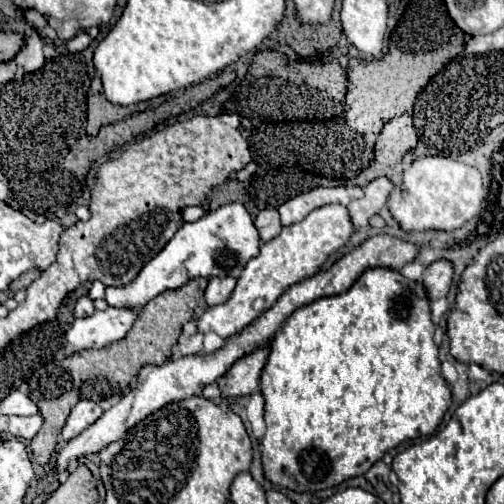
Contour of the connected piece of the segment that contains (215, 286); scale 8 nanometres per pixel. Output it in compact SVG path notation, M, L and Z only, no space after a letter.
M226 276L226 278L210 278L208 288L204 292L204 298L206 298L208 306L218 306L218 304L228 302L234 288L236 288L236 278L230 278L230 276Z

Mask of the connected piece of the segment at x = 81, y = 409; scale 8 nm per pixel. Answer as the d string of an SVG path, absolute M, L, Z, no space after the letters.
M80 400L72 408L72 412L70 412L68 420L66 420L66 426L62 428L62 440L68 442L68 440L76 438L88 426L92 426L100 416L102 416L102 408L96 402L92 402L92 400Z

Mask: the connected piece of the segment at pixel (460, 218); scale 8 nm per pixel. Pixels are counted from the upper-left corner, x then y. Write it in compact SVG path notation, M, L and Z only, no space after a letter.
M426 156L416 158L414 164L404 172L404 182L388 198L388 210L404 232L452 232L472 220L482 210L484 200L486 188L476 168L444 156Z

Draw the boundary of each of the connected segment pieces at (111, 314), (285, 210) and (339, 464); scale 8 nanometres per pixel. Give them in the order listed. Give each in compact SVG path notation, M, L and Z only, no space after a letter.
M108 306L104 312L94 312L94 316L76 320L66 332L68 344L76 348L76 352L86 348L102 348L116 340L122 340L128 330L134 326L138 314L132 308L114 308Z
M338 186L338 188L314 188L310 192L298 194L292 200L284 202L278 212L282 218L282 226L296 224L304 220L312 210L326 204L342 204L348 206L352 200L362 198L364 190L358 186Z
M386 268L366 270L348 292L330 298L320 298L304 308L298 308L272 338L270 354L266 358L266 366L260 376L260 392L264 398L264 422L266 422L266 434L262 438L262 470L268 482L294 492L316 492L334 488L348 478L364 474L376 460L382 458L382 454L394 450L402 442L430 436L440 426L450 406L450 388L440 376L438 346L434 344L434 324L430 320L430 300L426 298L424 288L420 284L408 280L408 288L404 288L398 280L404 278L394 270Z

